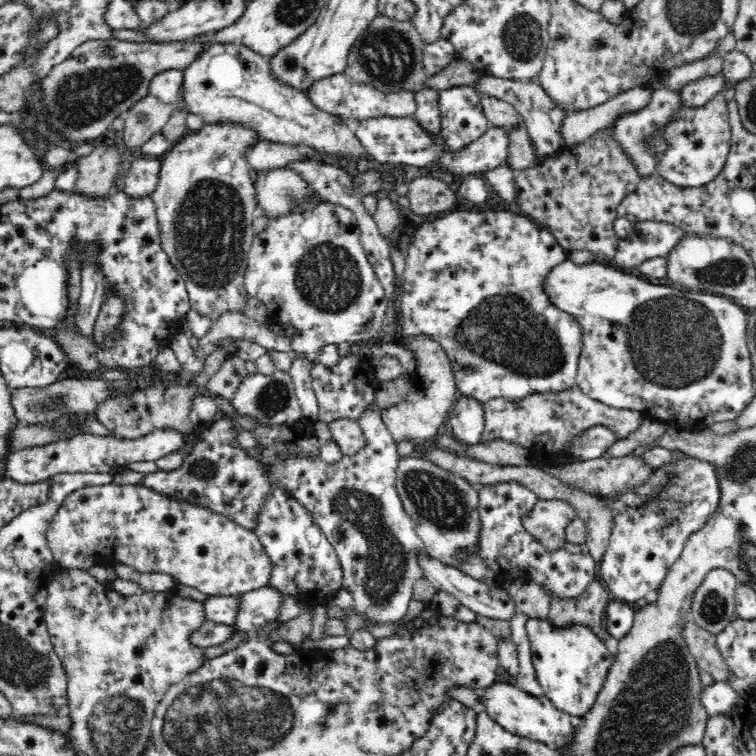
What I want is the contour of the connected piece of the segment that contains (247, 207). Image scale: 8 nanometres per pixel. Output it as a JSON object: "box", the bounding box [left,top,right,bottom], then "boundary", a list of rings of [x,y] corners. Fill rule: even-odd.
{"box":[151,123,258,325],"boundary":[[[226,123],[213,125],[204,125],[196,132],[190,132],[186,137],[179,139],[174,143],[171,150],[164,154],[161,160],[161,169],[159,172],[158,184],[151,194],[156,209],[156,218],[158,219],[158,236],[161,240],[162,250],[168,255],[170,263],[176,269],[178,278],[184,283],[186,292],[188,293],[189,302],[192,310],[197,314],[213,321],[213,325],[224,316],[224,314],[244,314],[246,304],[248,304],[249,294],[245,289],[245,272],[247,267],[247,254],[254,240],[256,232],[252,229],[252,220],[254,220],[254,210],[256,210],[256,191],[254,191],[254,183],[250,179],[250,166],[246,160],[246,150],[254,142],[258,142],[258,133],[240,125],[230,125]]]}

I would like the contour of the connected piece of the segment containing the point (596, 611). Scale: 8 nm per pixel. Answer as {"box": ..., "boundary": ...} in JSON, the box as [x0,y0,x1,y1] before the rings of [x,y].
{"box":[547,578,611,637],"boundary":[[[597,578],[579,597],[562,600],[552,598],[547,619],[554,629],[586,625],[598,637],[605,624],[606,604],[611,600],[611,594]]]}

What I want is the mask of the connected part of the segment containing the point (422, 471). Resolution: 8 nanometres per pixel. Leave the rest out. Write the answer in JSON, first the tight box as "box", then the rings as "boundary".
{"box":[395,456,497,584],"boundary":[[[420,456],[404,457],[396,469],[395,489],[406,513],[416,523],[414,531],[425,546],[425,551],[448,566],[457,566],[471,578],[485,584],[496,584],[497,578],[480,557],[458,563],[458,550],[478,550],[478,493],[465,478],[432,464]]]}

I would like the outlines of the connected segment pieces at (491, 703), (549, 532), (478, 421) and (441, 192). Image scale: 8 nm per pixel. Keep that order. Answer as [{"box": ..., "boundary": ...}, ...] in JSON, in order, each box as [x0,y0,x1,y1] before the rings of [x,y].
[{"box":[481,682,576,752],"boundary":[[[494,682],[486,690],[481,691],[481,695],[481,708],[511,733],[528,737],[534,742],[541,742],[562,752],[574,738],[576,727],[572,725],[570,715],[558,710],[546,695],[532,696],[514,686],[512,682]]]},{"box":[522,499,575,550],"boundary":[[[536,499],[533,509],[523,518],[522,524],[548,550],[556,550],[567,543],[564,528],[575,518],[574,509],[562,500]]]},{"box":[446,395,485,446],"boundary":[[[466,395],[457,397],[446,420],[446,429],[464,446],[479,444],[485,427],[483,402]]]},{"box":[409,176,456,216],"boundary":[[[420,176],[409,182],[409,208],[419,216],[451,212],[456,206],[456,193],[449,184],[430,176]]]}]

